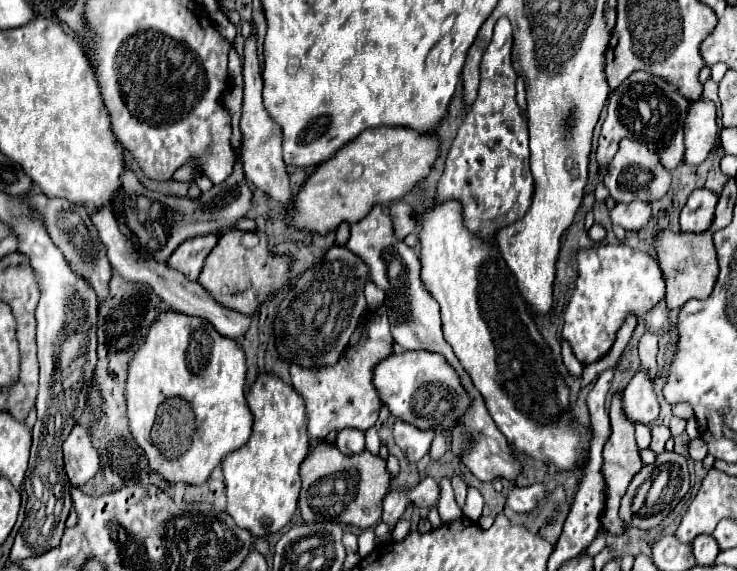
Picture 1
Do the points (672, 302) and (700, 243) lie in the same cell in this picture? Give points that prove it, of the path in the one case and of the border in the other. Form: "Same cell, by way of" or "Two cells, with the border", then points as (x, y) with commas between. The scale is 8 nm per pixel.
Same cell, by way of (694, 274)

